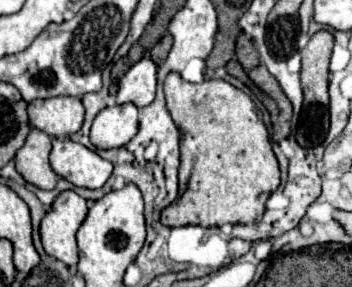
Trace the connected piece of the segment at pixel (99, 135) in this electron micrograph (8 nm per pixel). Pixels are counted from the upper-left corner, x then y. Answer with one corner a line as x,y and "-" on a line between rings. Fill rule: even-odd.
133,104
109,106
97,114
91,126
91,144
99,150
125,146
139,126
139,110

